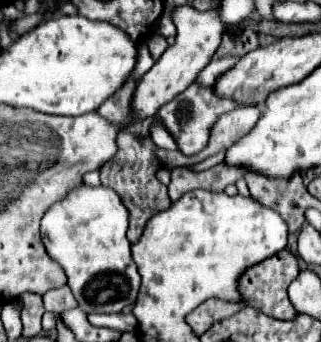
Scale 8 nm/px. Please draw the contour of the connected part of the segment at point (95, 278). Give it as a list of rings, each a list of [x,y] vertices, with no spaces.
[[[80,186],[72,190],[64,200],[50,206],[42,218],[42,244],[50,258],[66,272],[68,286],[86,314],[114,314],[136,300],[140,274],[130,254],[126,228],[128,210],[118,194],[104,186]]]

